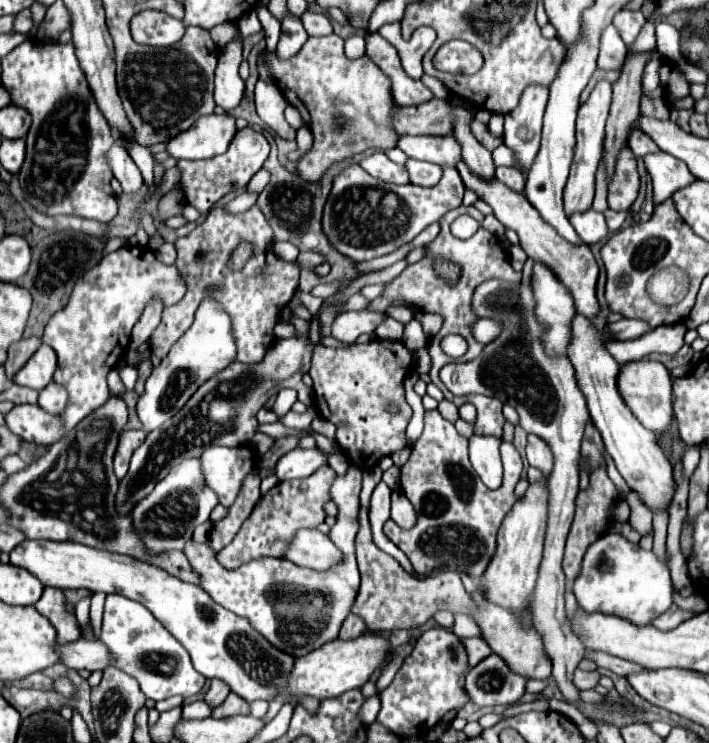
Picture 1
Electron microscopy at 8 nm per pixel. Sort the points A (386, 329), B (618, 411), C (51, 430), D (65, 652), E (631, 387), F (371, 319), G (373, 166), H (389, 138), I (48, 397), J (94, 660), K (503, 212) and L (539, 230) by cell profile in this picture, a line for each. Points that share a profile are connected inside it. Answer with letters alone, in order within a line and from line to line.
A
B
C
D J
E
F
G
H
I
K L

